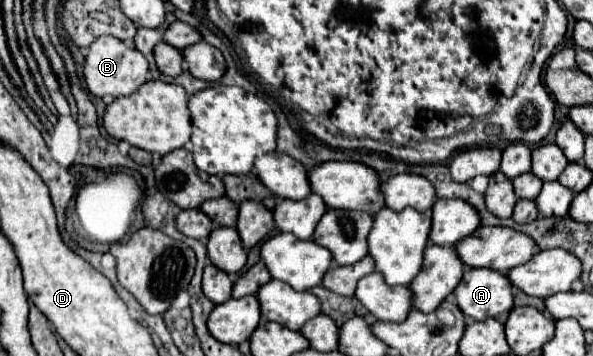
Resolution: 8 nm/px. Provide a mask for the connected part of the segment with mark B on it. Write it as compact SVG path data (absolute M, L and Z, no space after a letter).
M101 36L97 38L89 52L87 52L87 62L85 62L85 84L93 96L125 96L133 94L135 90L141 88L141 84L147 82L147 72L149 72L149 62L145 56L137 50L127 46L125 42L117 40L115 36Z

